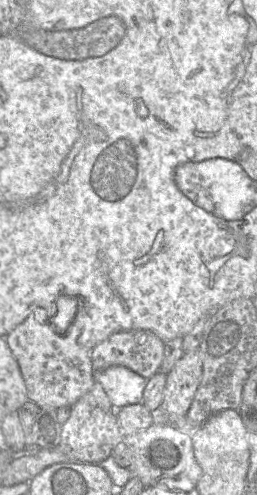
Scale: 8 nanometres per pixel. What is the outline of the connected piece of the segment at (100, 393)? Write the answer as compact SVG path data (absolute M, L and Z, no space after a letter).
M95 381L89 392L83 395L71 408L70 416L62 425L59 448L70 460L100 465L111 456L114 447L122 442L124 433L117 421L116 411L102 385Z

